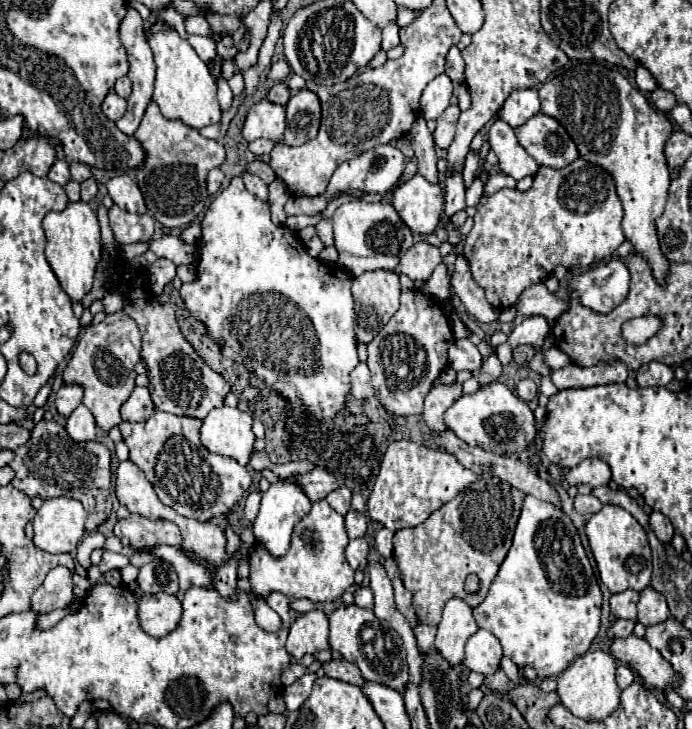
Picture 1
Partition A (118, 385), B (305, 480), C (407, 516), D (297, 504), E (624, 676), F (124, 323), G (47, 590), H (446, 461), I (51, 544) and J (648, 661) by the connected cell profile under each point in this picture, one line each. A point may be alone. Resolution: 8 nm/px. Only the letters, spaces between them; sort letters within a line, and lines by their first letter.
A F
B
C H
D
E
G
I
J

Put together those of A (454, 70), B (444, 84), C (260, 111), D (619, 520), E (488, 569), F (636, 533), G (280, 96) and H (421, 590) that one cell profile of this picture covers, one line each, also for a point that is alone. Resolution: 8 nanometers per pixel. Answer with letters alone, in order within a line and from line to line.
A
B
C
D F
E H
G

